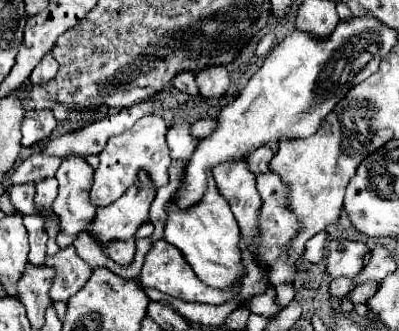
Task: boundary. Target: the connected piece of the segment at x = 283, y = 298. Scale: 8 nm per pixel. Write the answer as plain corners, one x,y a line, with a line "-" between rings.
293,284
276,286
276,300
282,306
287,306
294,298
295,291

